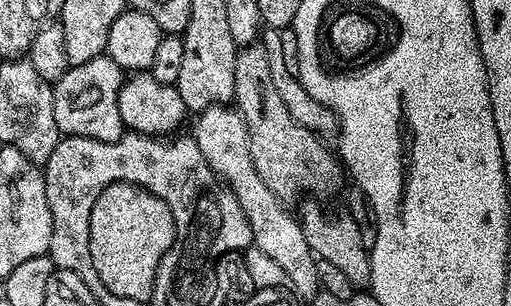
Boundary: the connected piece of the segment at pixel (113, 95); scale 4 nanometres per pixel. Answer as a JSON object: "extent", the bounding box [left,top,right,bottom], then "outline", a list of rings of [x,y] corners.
{"extent":[53,53,124,141],"outline":[[[103,53],[84,65],[67,67],[64,77],[53,84],[56,125],[63,136],[79,135],[92,137],[96,141],[116,141],[124,133],[120,117],[120,89],[124,82],[124,72],[116,61]]]}

